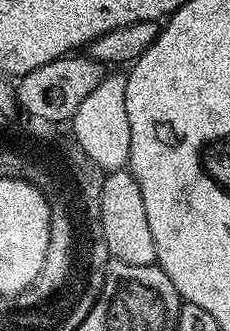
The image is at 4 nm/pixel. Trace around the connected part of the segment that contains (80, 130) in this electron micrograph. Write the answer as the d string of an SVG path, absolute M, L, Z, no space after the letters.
M109 71L104 80L94 86L86 102L78 106L70 121L71 135L80 151L105 173L123 169L130 154L130 118L126 118L127 81L123 71Z

